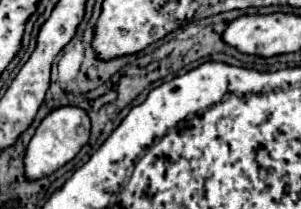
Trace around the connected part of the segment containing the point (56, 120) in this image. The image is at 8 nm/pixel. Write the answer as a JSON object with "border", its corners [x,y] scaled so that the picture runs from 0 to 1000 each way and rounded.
{"border":[[[206,507],[173,526],[120,612],[120,641],[106,651],[86,746],[80,746],[80,842],[86,861],[126,861],[146,842],[166,842],[193,804],[206,804],[226,766],[239,766],[266,708],[299,660],[299,574],[279,526],[252,526],[252,507]]]}

